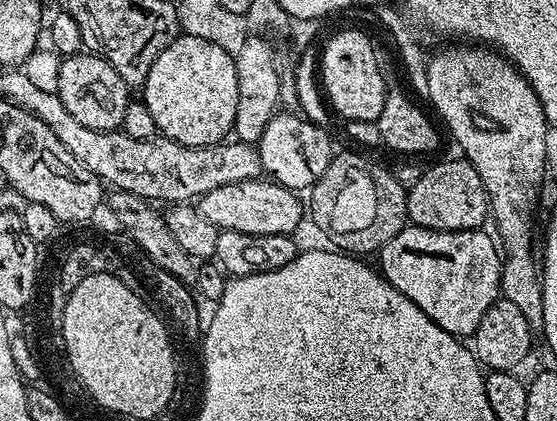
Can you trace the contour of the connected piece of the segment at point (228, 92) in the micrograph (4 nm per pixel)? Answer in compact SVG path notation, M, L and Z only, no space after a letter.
M184 34L169 42L169 46L165 46L161 54L157 54L157 62L153 62L153 67L149 70L149 78L143 83L141 99L145 106L149 106L149 114L153 114L156 129L166 139L194 148L208 148L210 144L220 143L226 137L223 135L232 131L238 104L235 59L236 57L231 56L212 41Z

